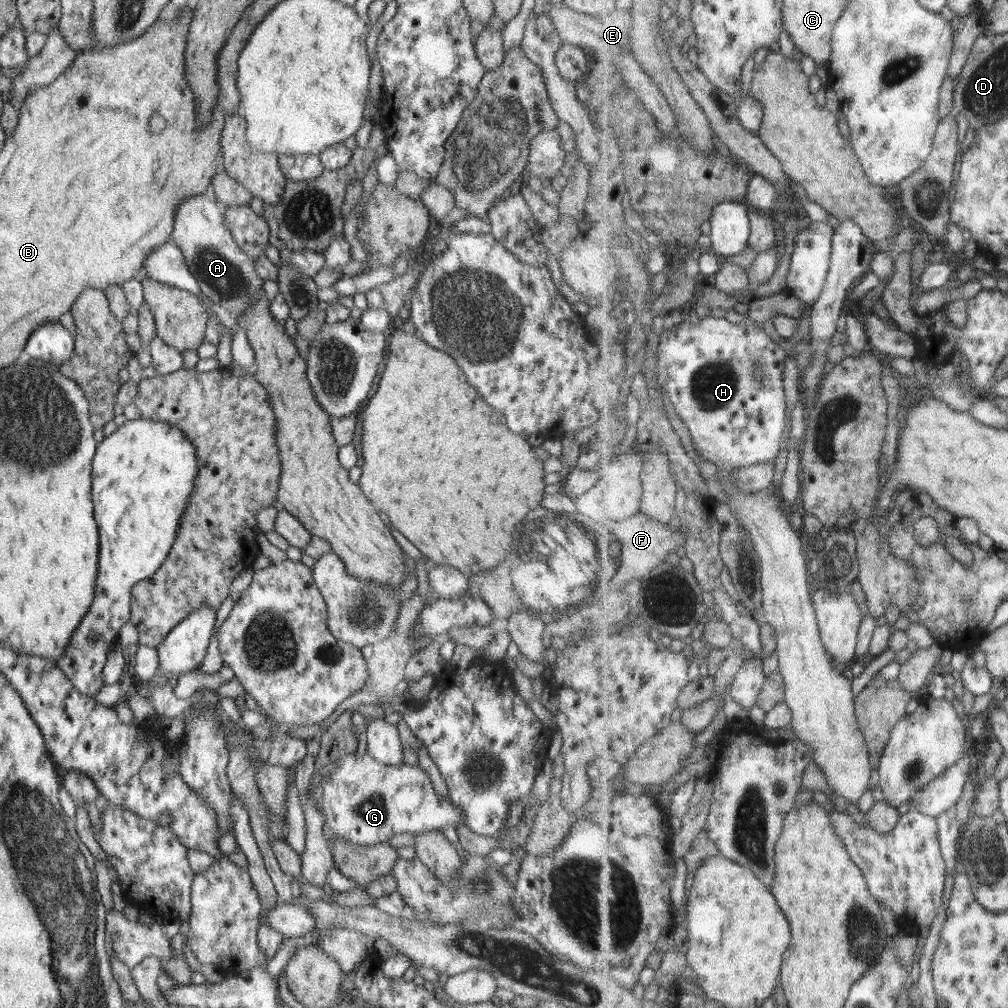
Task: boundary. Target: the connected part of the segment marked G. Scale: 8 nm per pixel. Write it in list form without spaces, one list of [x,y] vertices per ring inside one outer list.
[[[357,752],[345,754],[336,760],[336,768],[326,776],[326,780],[322,779],[316,788],[308,788],[306,793],[318,801],[318,807],[324,813],[322,828],[327,842],[332,837],[342,837],[350,843],[374,845],[386,843],[394,834],[402,832],[418,835],[424,831],[441,831],[446,825],[466,824],[462,810],[452,804],[449,796],[442,797],[434,792],[428,773],[418,764],[387,765],[374,760],[368,752],[363,755]]]

